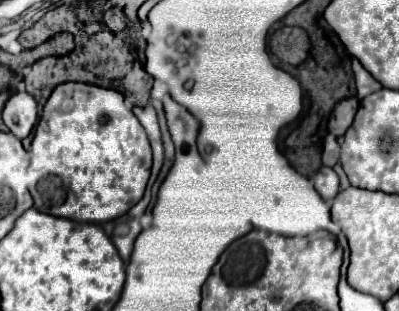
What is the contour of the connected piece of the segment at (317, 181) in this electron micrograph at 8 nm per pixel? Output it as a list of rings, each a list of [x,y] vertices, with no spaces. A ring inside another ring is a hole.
[[[322,166],[316,174],[314,174],[314,188],[318,190],[318,194],[324,198],[324,200],[332,200],[340,186],[338,186],[338,176],[332,168],[328,166]]]

